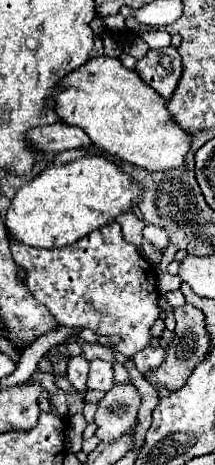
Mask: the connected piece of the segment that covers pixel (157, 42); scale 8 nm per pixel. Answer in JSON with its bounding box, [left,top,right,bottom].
[140,30,170,48]

